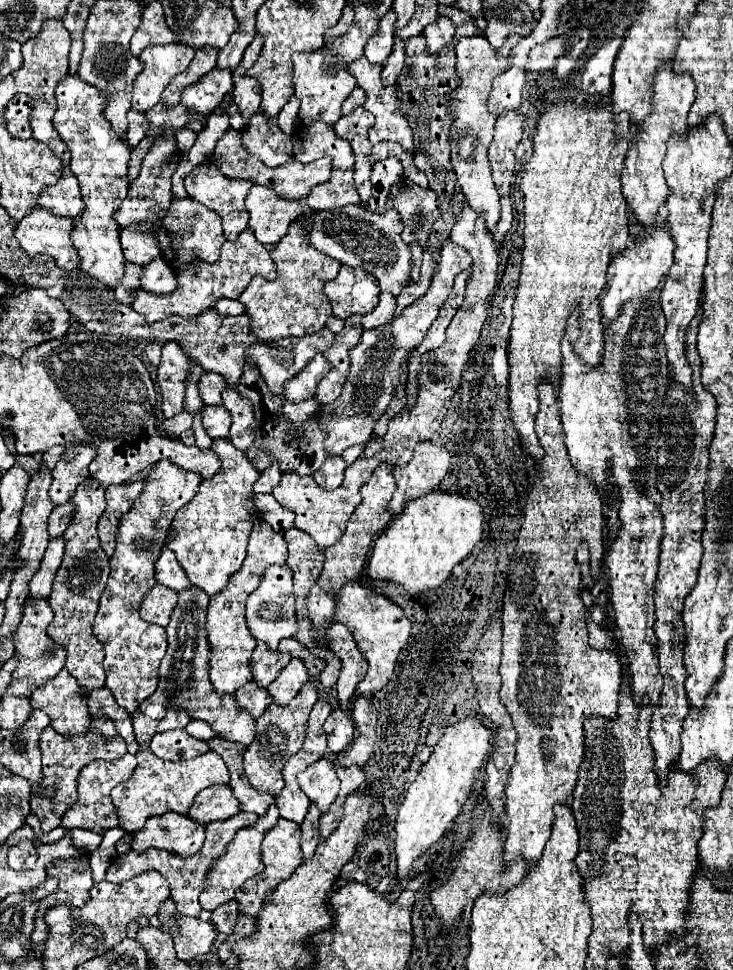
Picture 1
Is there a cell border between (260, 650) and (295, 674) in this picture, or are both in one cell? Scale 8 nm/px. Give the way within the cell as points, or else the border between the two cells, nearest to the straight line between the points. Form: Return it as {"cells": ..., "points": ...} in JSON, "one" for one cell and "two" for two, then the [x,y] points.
{"cells":"two","points":[[267,688],[273,681],[275,681],[275,679],[279,676],[279,673],[281,673],[281,671],[289,664],[289,661],[291,661],[292,658]]}

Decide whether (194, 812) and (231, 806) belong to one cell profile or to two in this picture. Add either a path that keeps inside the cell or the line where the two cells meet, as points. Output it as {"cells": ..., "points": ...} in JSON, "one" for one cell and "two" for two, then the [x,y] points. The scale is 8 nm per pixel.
{"cells":"one","points":[[215,800]]}

